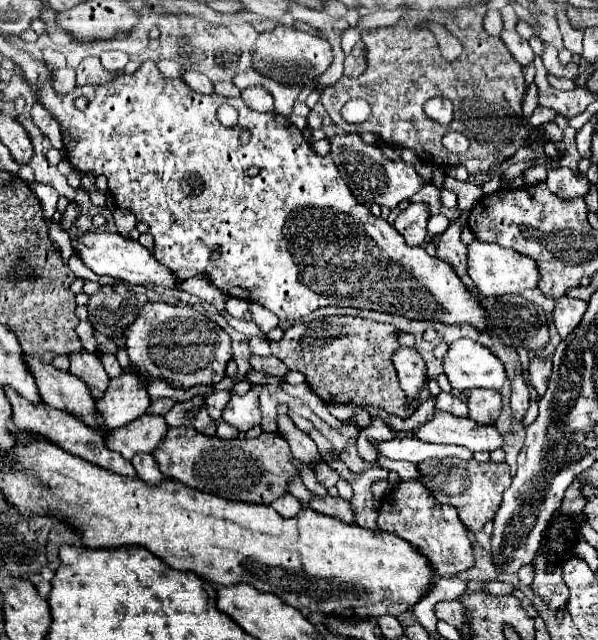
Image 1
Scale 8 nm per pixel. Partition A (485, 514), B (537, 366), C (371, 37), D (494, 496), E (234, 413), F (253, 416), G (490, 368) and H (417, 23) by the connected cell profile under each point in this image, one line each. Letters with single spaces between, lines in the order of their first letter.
A D
B
C H
E F
G

